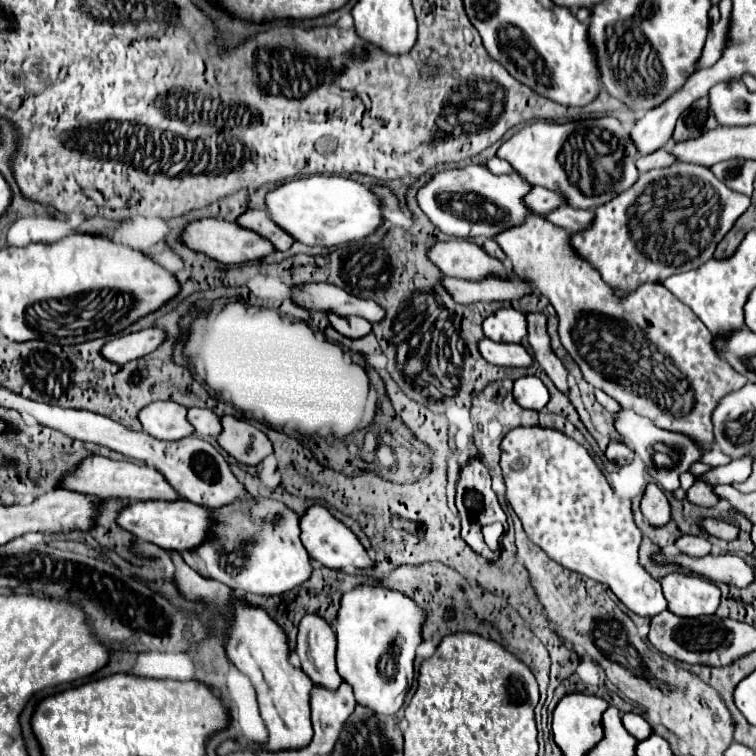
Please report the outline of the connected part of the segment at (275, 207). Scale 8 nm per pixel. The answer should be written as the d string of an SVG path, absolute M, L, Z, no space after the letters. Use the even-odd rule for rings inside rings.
M309 176L285 182L265 196L265 212L293 240L307 246L335 246L369 236L381 224L379 198L345 176Z

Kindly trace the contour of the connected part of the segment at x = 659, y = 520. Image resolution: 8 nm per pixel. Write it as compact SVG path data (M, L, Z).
M655 482L647 484L640 508L645 520L655 528L665 526L671 520L671 508L669 508L665 492Z

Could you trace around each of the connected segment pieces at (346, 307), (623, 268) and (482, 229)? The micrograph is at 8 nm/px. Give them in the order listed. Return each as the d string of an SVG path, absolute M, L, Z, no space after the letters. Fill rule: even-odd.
M307 284L293 290L293 300L307 310L333 312L337 316L361 316L371 324L383 320L385 312L373 300L363 300L347 294L331 284Z
M677 162L667 168L639 174L639 180L627 192L621 192L611 202L595 210L593 224L573 234L571 246L583 260L587 260L595 270L601 272L601 278L609 286L619 292L631 292L643 282L663 282L667 280L667 276L703 266L713 258L717 244L733 228L735 220L749 208L749 204L749 196L731 192L725 184L719 184L709 168Z
M473 164L433 174L431 180L419 188L417 204L433 222L433 226L449 236L493 238L495 234L521 224L525 216L531 214L523 204L523 196L529 190L531 186L515 172L509 176L495 176L485 166Z

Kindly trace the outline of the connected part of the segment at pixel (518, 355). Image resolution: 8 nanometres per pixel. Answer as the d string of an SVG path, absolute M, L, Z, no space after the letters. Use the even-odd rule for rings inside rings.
M479 340L481 356L495 366L533 366L533 358L521 344L495 344L493 340Z

